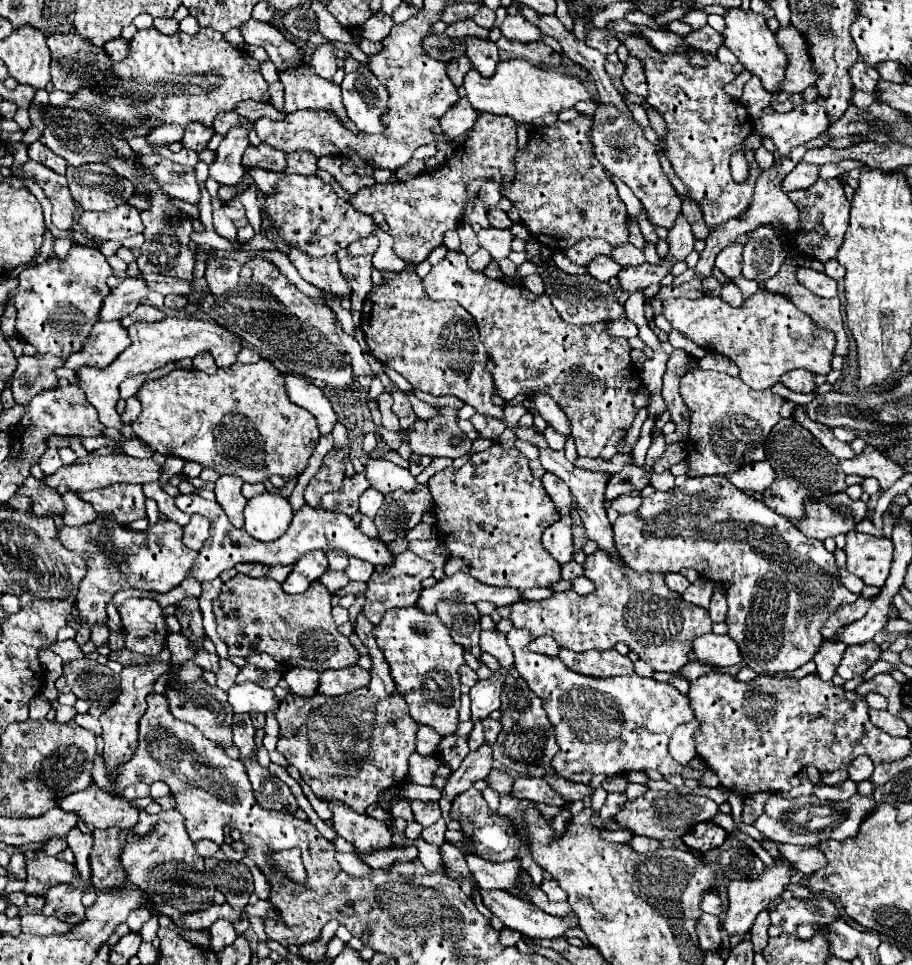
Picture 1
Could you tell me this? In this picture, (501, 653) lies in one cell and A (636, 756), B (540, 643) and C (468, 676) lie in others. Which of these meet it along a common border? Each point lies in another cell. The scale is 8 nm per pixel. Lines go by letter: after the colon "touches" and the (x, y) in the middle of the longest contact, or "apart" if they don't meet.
A: touches (510, 649)
B: apart
C: apart

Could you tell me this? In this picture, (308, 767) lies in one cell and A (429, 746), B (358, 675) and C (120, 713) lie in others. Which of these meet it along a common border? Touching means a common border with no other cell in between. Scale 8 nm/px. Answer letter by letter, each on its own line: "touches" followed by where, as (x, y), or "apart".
A: touches (415, 738)
B: touches (350, 691)
C: apart

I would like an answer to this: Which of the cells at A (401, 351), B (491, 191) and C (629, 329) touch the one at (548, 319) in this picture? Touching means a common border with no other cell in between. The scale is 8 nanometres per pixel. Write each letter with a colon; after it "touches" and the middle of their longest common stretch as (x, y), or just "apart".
A: touches (476, 326)
B: apart
C: touches (614, 335)

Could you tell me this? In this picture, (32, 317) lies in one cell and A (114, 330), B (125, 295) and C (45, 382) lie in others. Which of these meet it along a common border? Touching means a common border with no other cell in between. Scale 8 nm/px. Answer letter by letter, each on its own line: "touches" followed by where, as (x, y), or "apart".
A: touches (85, 340)
B: touches (101, 304)
C: touches (51, 354)

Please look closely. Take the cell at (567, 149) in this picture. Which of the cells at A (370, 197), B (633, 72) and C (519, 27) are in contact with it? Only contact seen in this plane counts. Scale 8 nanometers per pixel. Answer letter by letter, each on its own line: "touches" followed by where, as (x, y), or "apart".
A: touches (514, 169)
B: apart
C: apart

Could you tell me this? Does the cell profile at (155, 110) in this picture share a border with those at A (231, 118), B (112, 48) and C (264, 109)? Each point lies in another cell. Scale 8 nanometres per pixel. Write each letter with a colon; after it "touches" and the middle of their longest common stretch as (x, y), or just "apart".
A: touches (218, 113)
B: touches (125, 56)
C: touches (250, 99)

